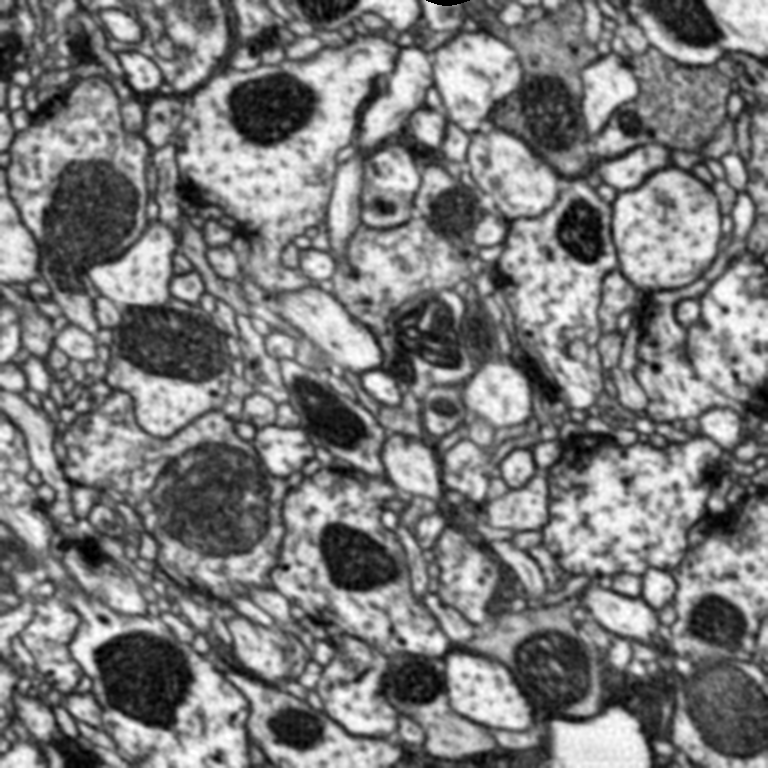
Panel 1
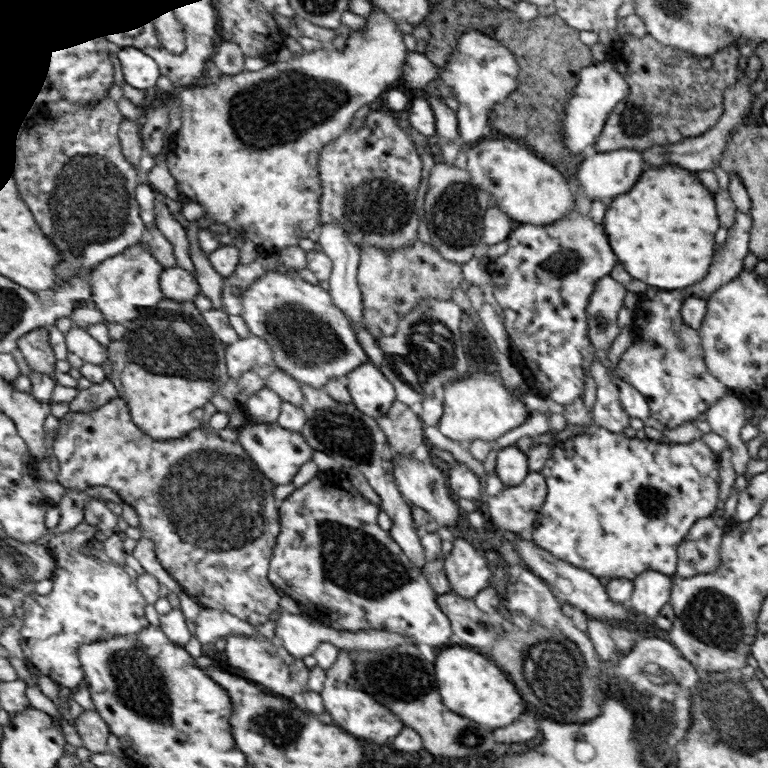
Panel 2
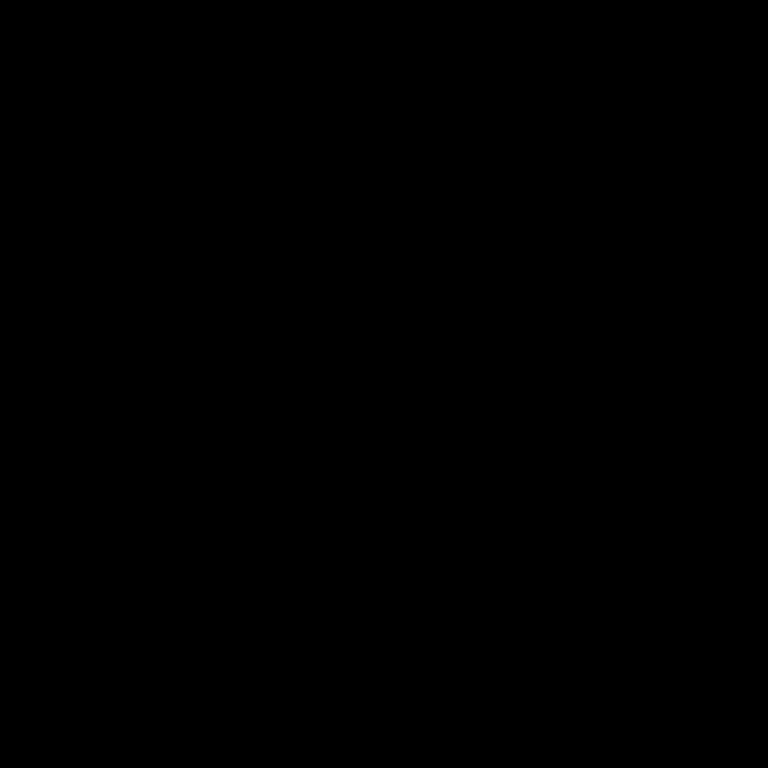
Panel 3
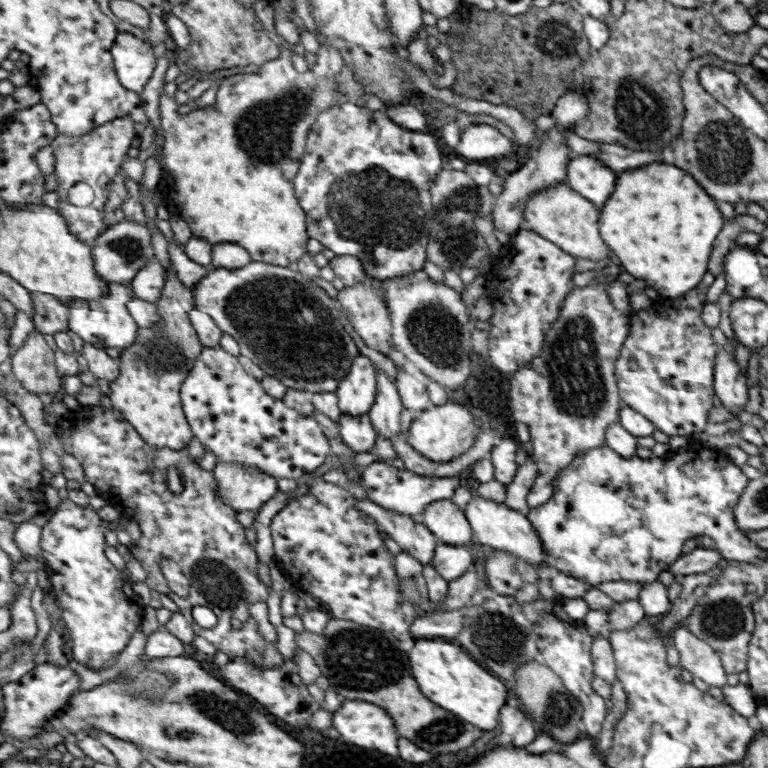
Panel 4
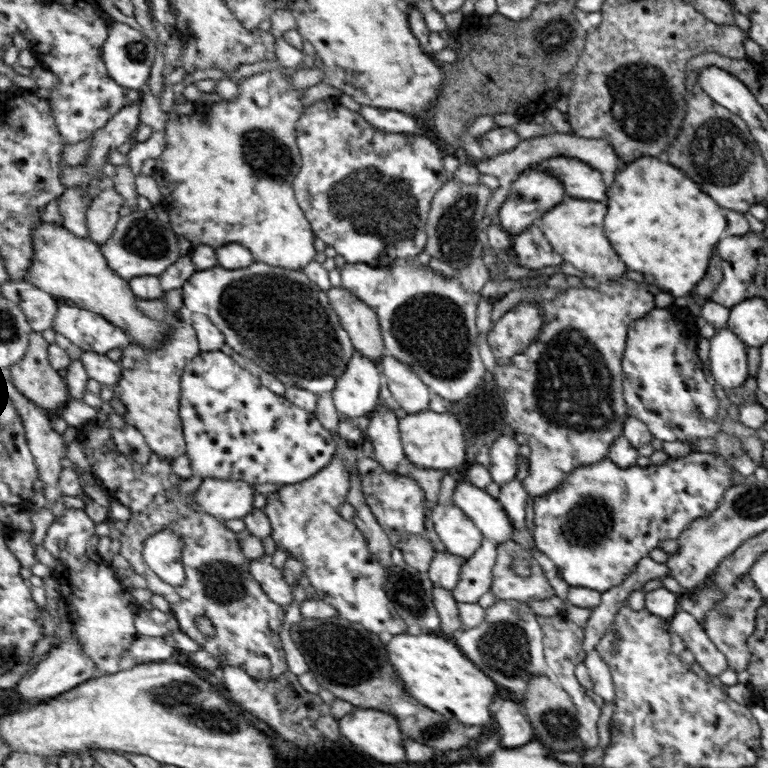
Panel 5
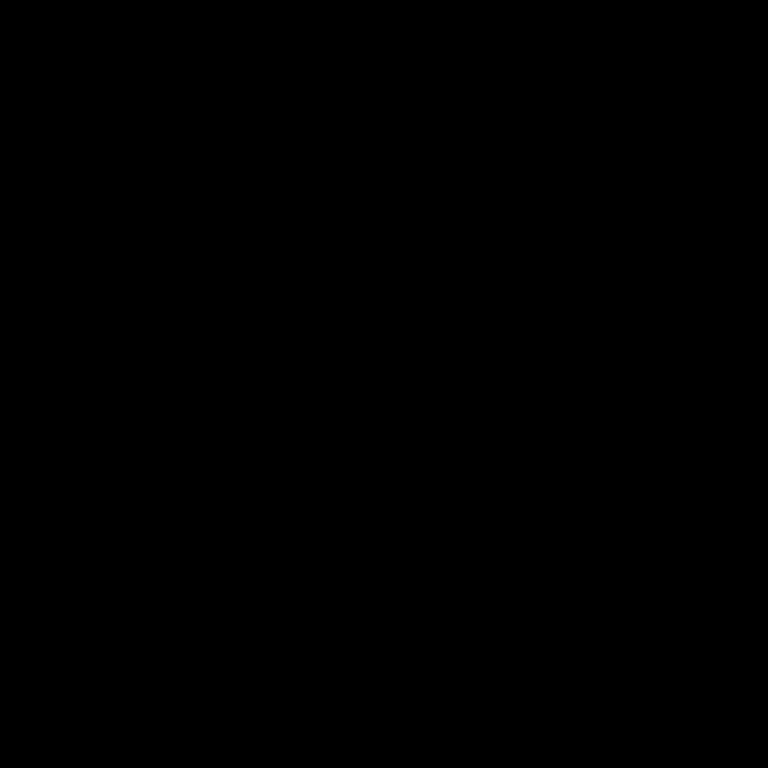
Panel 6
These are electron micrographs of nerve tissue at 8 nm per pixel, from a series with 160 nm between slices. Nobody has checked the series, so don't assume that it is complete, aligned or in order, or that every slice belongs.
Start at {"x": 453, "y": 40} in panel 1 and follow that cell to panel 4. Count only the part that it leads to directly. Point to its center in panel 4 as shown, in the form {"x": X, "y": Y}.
{"x": 480, "y": 141}

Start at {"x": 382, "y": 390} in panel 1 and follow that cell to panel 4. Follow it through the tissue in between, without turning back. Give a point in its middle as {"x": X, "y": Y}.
{"x": 358, "y": 394}

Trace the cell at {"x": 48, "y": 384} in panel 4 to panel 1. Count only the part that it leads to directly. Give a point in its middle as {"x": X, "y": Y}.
{"x": 38, "y": 334}

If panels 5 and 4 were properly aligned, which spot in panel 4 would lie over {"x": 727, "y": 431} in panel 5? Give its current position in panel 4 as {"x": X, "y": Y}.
{"x": 727, "y": 431}

